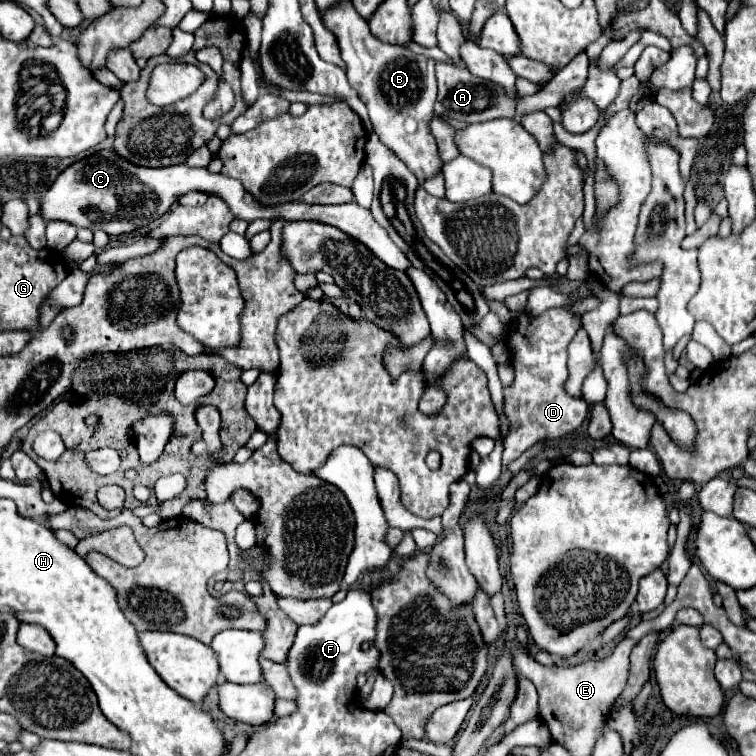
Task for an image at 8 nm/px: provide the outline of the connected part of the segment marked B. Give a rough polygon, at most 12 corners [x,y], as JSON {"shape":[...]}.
{"shape":[[352,3],[322,21],[380,141],[420,181],[430,133],[434,61],[372,37]]}

